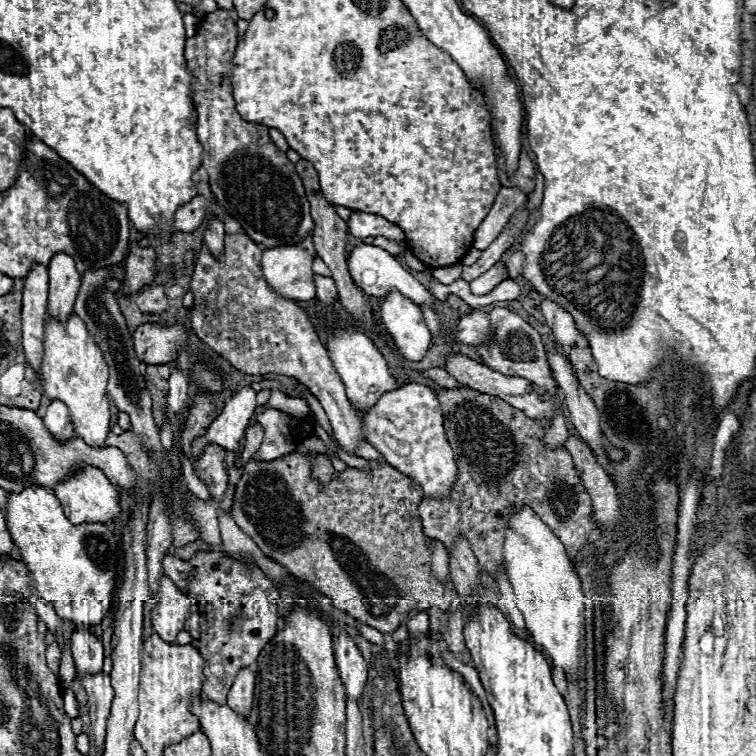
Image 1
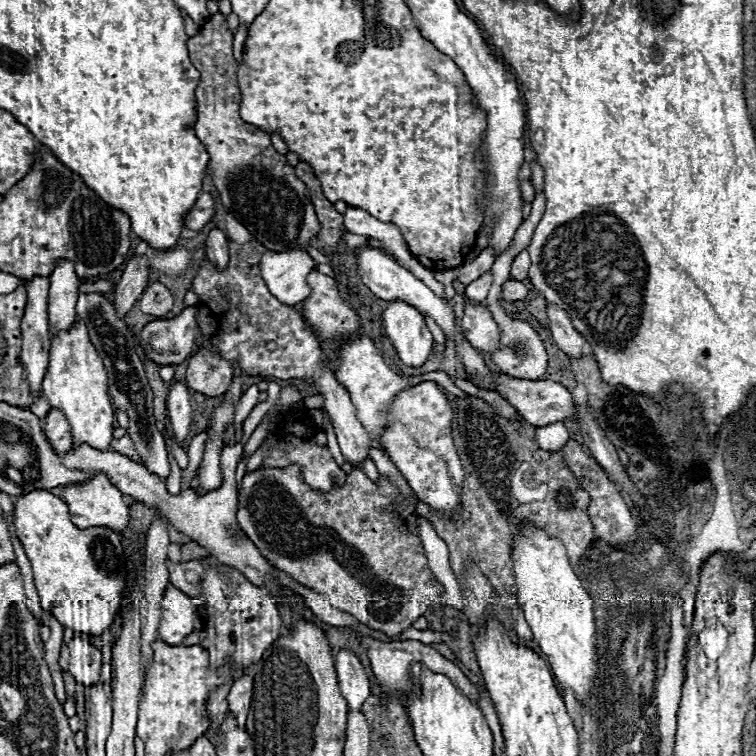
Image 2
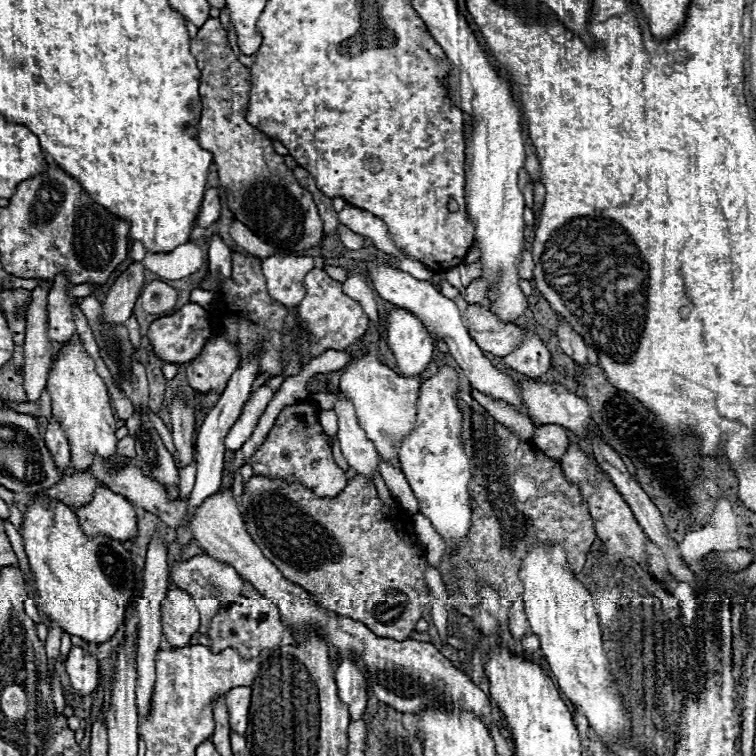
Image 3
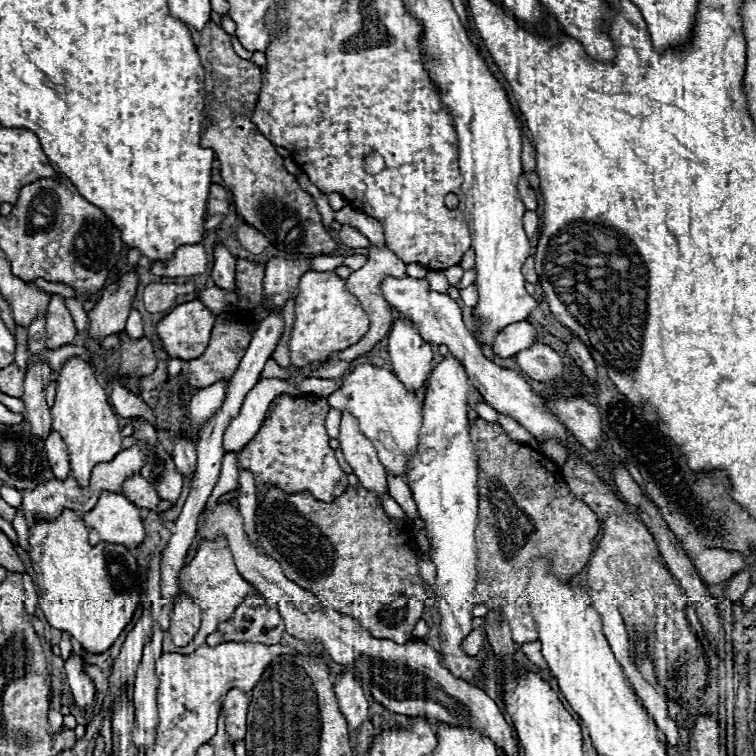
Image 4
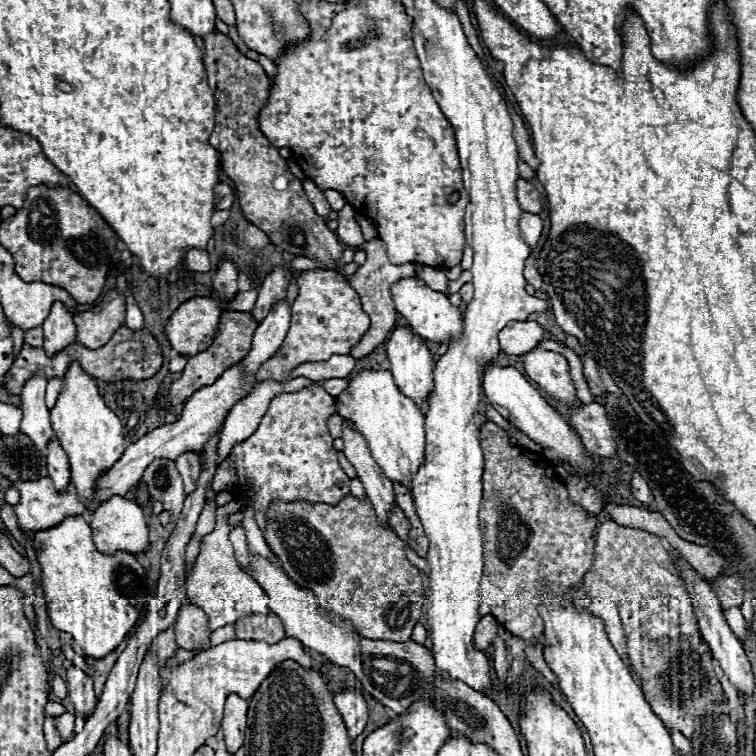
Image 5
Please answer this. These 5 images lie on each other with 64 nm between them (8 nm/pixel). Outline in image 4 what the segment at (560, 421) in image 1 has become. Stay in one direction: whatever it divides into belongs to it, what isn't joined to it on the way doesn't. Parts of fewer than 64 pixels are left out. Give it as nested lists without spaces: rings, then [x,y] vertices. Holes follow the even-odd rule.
[[[540,442],[540,450],[558,466],[562,466],[568,460],[568,452],[564,446],[560,446],[558,442]]]

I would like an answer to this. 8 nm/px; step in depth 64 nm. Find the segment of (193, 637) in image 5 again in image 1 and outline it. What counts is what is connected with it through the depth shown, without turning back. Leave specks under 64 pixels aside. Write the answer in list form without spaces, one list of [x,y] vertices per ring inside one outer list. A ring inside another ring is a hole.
[[[164,576],[160,582],[160,592],[156,596],[156,606],[152,610],[152,628],[164,642],[176,642],[178,632],[184,630],[184,624],[190,616],[192,604],[176,586]]]

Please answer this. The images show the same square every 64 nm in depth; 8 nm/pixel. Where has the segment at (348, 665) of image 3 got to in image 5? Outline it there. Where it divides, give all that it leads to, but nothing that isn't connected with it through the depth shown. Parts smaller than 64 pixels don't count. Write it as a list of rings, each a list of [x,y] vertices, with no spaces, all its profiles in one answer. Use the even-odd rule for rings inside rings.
[[[342,690],[334,696],[336,708],[344,718],[344,724],[348,728],[348,736],[354,740],[358,734],[362,734],[366,720],[368,720],[368,708],[358,690]]]

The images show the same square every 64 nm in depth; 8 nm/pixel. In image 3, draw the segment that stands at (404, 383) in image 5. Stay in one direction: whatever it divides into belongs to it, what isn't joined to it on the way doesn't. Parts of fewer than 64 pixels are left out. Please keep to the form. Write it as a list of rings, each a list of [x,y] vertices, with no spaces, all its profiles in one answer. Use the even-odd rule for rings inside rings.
[[[394,308],[388,314],[388,346],[394,354],[400,376],[420,378],[432,360],[434,340],[422,322],[408,310]]]

